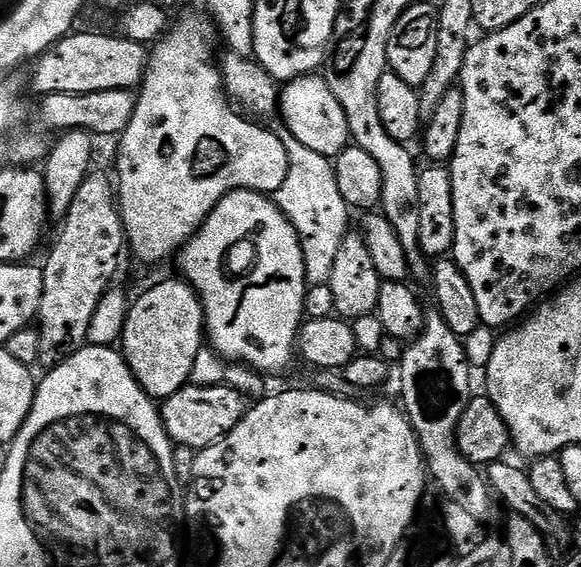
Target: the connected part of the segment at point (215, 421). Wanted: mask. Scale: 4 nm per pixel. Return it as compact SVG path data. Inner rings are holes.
M191 382L168 400L162 401L161 411L172 444L198 450L225 439L233 426L241 422L248 407L248 401L243 401L242 394L235 388L226 388L223 384L207 384L204 388L198 388L195 382Z

